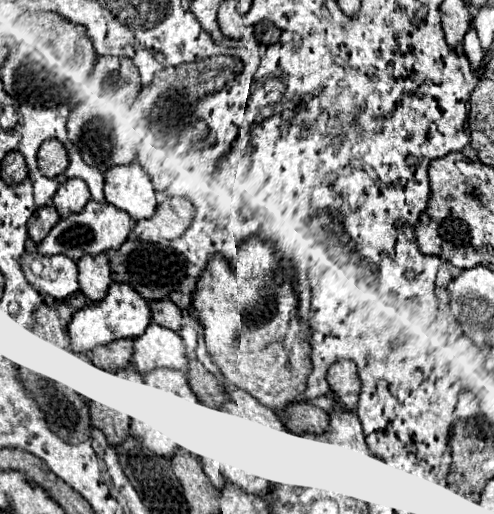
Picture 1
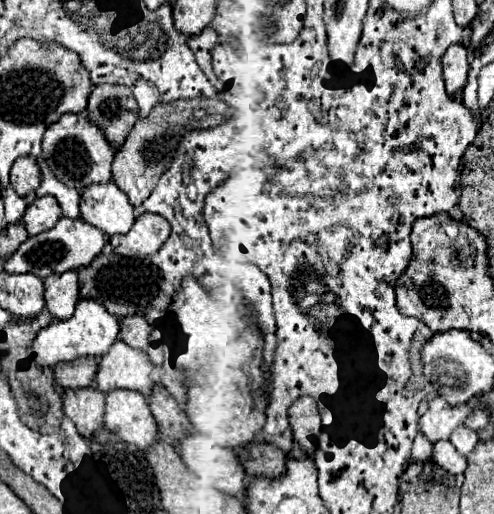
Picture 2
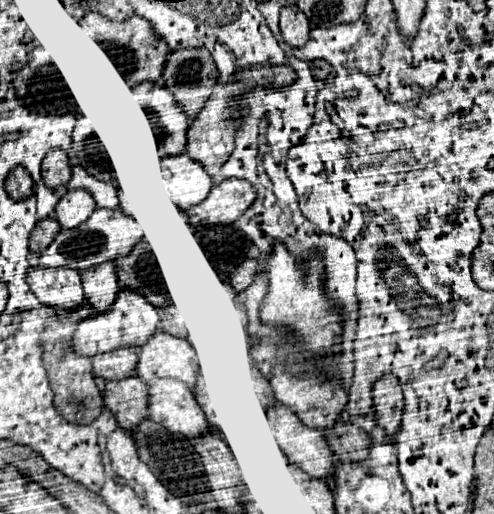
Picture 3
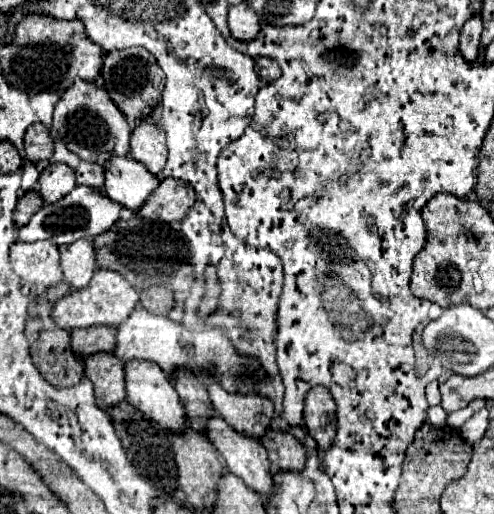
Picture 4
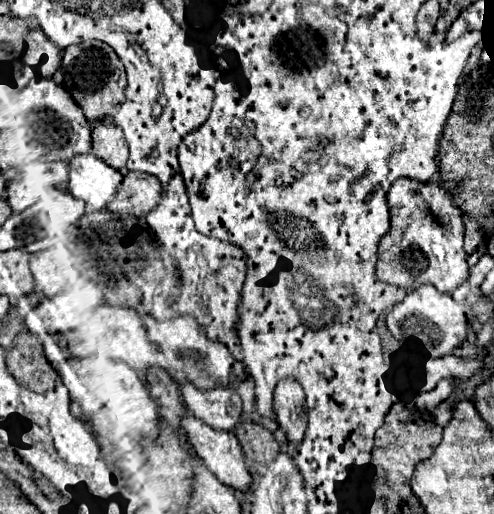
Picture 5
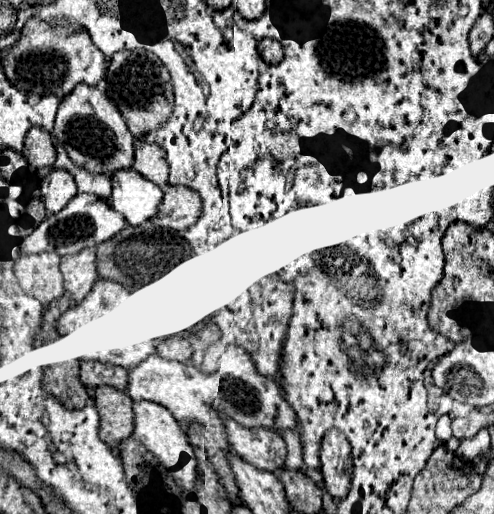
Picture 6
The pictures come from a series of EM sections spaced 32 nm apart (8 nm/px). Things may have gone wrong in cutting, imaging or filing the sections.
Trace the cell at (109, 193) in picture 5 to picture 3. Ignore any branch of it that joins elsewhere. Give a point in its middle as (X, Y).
(178, 179)

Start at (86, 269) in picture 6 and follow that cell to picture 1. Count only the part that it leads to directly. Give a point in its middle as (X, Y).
(94, 273)

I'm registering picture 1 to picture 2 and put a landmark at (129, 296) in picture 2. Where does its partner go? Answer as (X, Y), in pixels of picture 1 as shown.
(160, 282)

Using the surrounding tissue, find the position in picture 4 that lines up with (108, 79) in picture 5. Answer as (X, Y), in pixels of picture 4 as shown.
(148, 85)

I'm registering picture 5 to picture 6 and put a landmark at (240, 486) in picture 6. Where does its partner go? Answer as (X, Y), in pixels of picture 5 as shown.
(204, 454)

